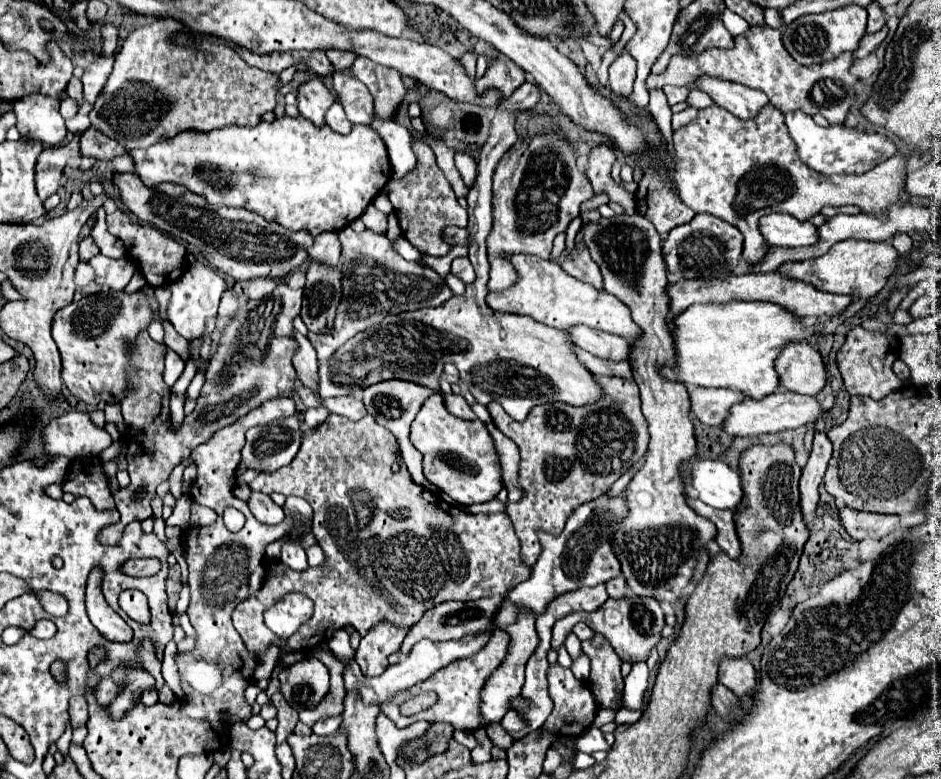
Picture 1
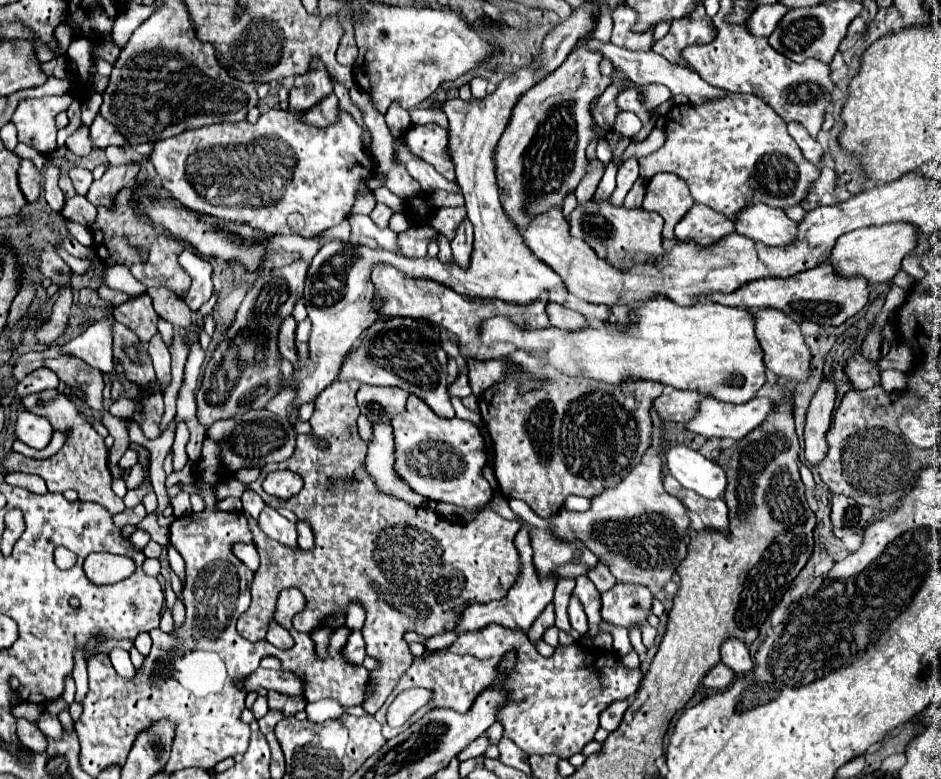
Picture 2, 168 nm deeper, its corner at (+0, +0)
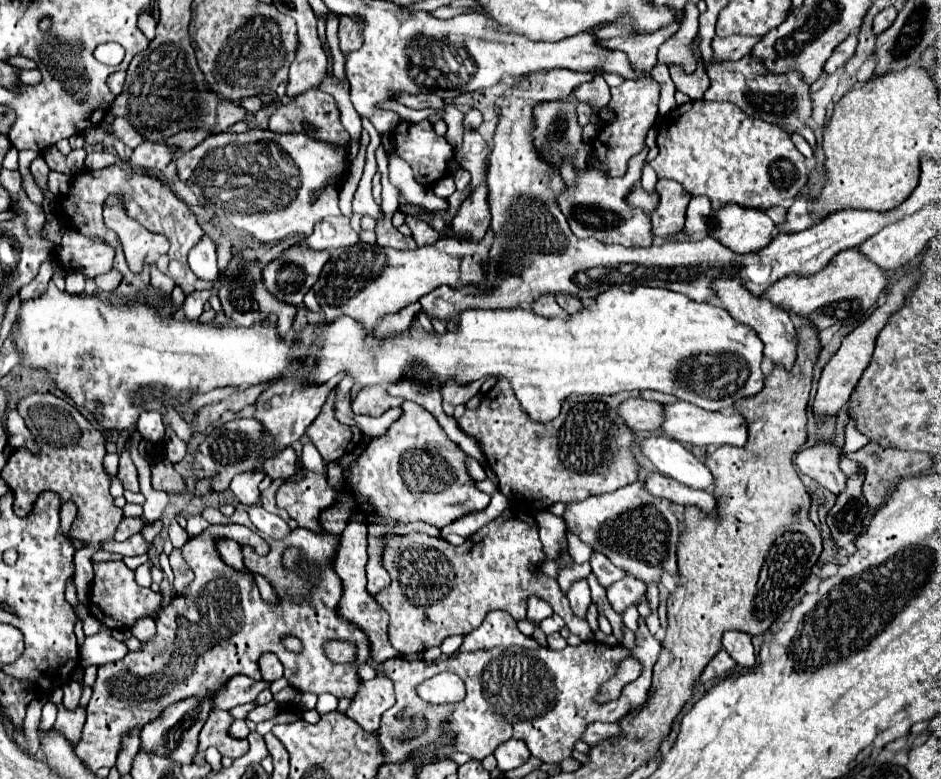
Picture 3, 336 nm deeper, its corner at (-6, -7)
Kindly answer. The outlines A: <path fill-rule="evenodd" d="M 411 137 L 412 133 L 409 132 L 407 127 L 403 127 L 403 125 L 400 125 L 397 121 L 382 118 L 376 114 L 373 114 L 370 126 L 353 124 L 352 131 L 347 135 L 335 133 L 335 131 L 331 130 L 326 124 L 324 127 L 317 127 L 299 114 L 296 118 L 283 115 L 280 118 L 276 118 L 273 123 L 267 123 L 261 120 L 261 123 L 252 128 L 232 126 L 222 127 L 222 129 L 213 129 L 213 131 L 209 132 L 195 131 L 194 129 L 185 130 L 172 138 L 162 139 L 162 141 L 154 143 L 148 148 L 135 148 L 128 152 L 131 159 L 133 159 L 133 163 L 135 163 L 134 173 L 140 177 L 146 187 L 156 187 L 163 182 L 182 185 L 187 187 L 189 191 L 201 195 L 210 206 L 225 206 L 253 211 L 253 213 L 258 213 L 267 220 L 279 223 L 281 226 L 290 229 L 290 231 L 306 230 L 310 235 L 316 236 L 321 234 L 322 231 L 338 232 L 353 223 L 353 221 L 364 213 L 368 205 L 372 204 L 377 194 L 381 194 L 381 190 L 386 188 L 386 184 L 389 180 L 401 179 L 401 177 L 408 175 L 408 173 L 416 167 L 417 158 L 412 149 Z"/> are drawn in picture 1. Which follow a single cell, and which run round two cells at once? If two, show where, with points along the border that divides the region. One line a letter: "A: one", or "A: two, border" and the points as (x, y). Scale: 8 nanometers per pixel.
A: two, border (370, 125), (385, 143), (392, 178)

